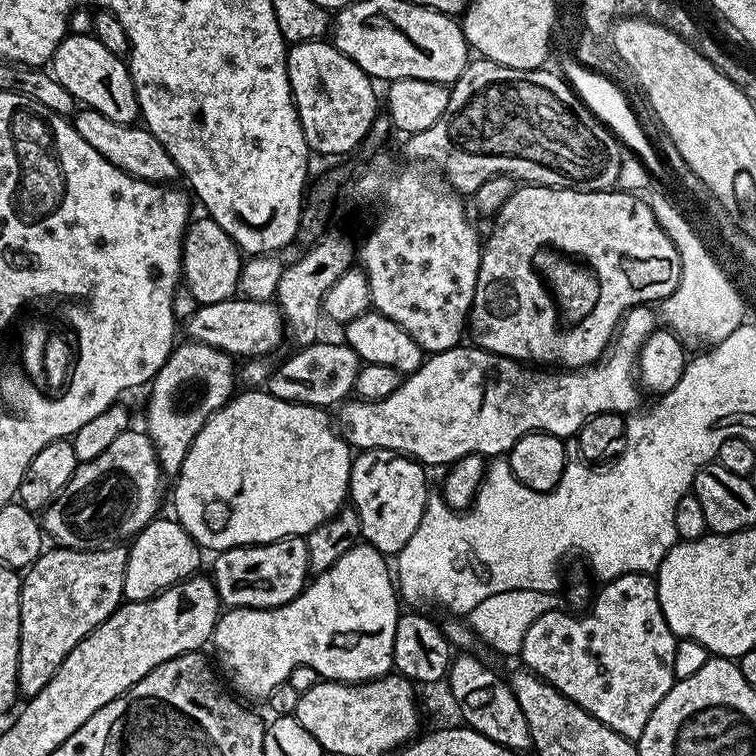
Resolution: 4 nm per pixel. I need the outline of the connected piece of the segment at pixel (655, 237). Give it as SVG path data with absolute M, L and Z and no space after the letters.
M543 184L520 186L496 213L494 223L496 225L493 226L492 233L486 236L482 244L478 282L470 313L470 336L472 332L473 338L476 339L473 340L475 347L485 348L487 352L511 360L531 362L536 366L559 366L564 370L591 366L607 353L621 320L629 310L666 299L680 281L680 259L674 242L670 242L670 238L656 221L656 215L652 213L652 207L649 206L647 199L641 198L634 192L627 190L583 192L577 188L546 188Z

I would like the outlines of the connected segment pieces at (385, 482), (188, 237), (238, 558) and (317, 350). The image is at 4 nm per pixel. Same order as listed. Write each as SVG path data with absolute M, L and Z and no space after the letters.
M381 448L363 449L353 459L348 495L351 507L358 514L363 543L379 552L395 554L406 546L406 542L410 542L430 499L428 476L424 472L427 472L425 465L419 460Z
M207 218L193 219L184 231L184 249L180 259L183 287L190 290L197 305L213 304L231 300L240 286L240 265L242 253L237 244L218 226L218 222Z
M285 536L269 544L250 544L242 548L225 548L212 564L210 579L220 596L221 605L228 608L277 608L299 594L310 579L308 542L303 536Z
M317 342L301 347L289 360L271 369L266 391L274 398L289 400L291 404L313 404L325 410L339 405L353 395L356 379L362 367L358 353L346 342L323 344Z

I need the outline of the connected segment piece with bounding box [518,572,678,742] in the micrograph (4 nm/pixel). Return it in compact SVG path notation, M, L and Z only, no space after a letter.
M631 572L609 580L600 593L595 593L585 616L571 616L568 612L555 610L542 614L528 630L521 644L519 659L524 659L527 671L541 676L548 684L554 685L566 698L570 698L582 710L586 710L598 722L610 726L618 734L633 742L639 741L650 714L662 698L672 689L674 677L674 650L677 637L670 630L658 602L656 582L651 575Z

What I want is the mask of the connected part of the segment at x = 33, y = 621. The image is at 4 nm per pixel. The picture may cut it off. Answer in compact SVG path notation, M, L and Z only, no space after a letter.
M124 546L106 548L49 547L41 552L31 568L23 573L20 582L20 649L18 650L18 686L20 696L31 698L54 678L58 666L110 614L114 614L124 600L128 550Z

